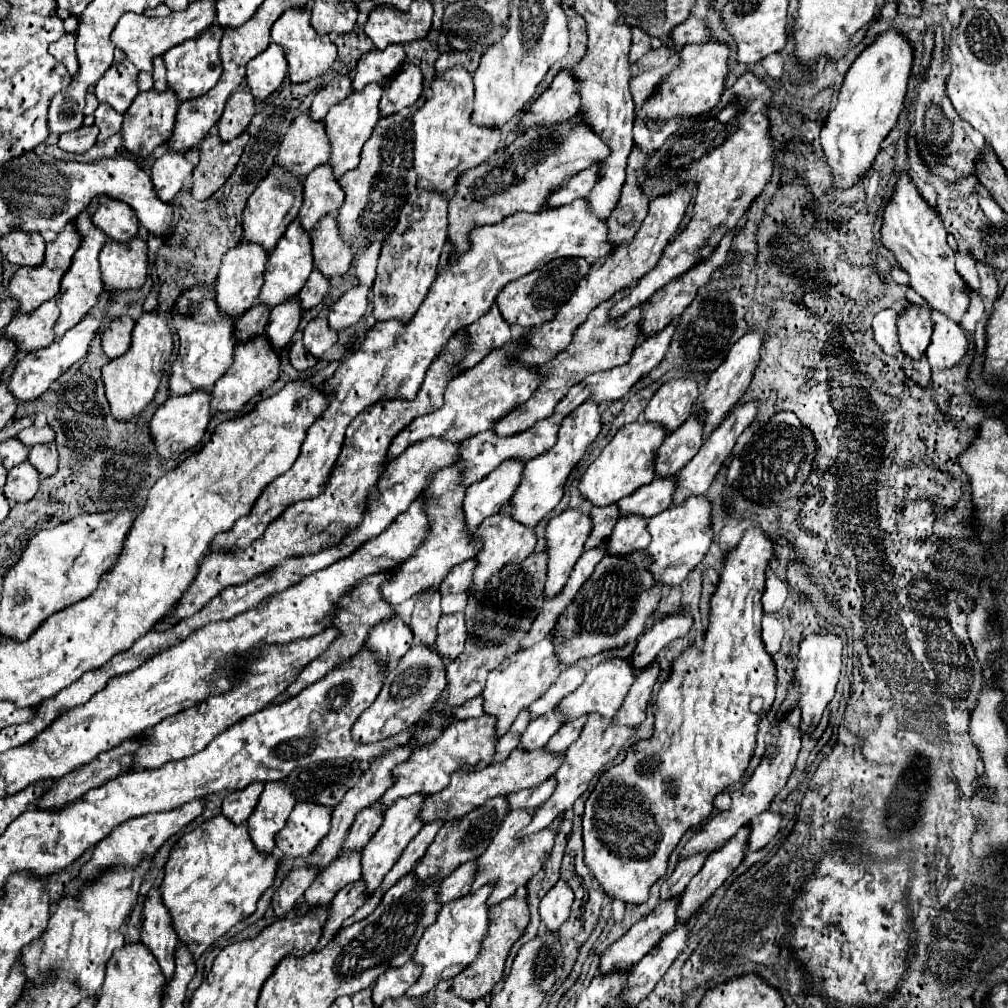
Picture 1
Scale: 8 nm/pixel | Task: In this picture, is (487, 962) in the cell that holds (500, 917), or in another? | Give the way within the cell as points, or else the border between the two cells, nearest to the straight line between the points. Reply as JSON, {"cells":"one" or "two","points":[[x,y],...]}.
{"cells":"one","points":[[493,940]]}

